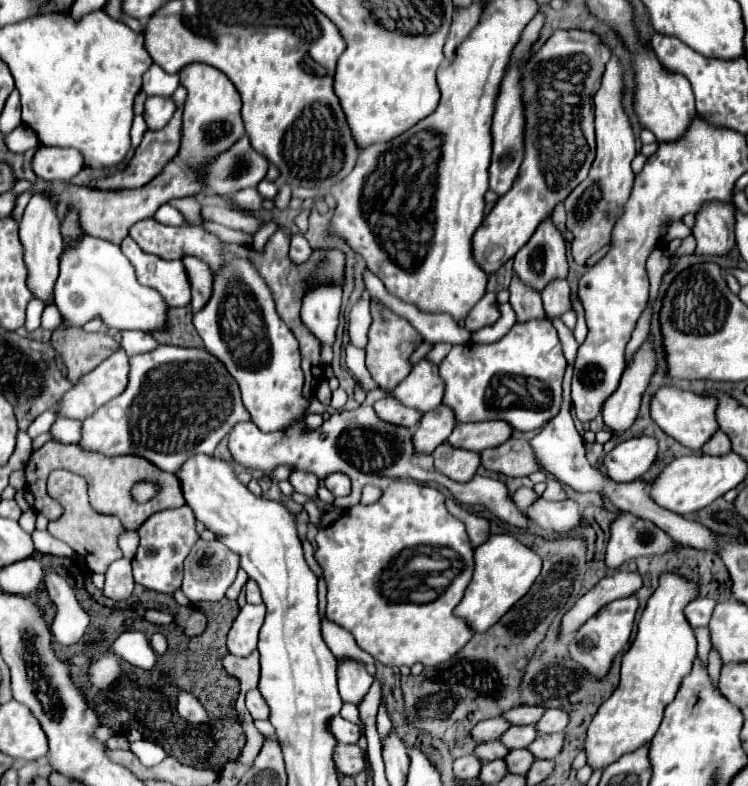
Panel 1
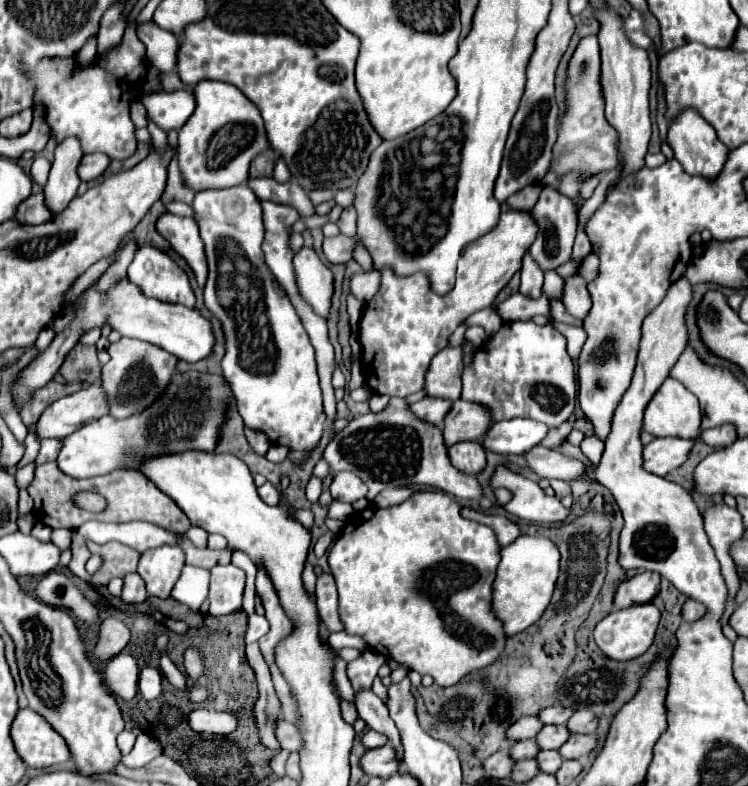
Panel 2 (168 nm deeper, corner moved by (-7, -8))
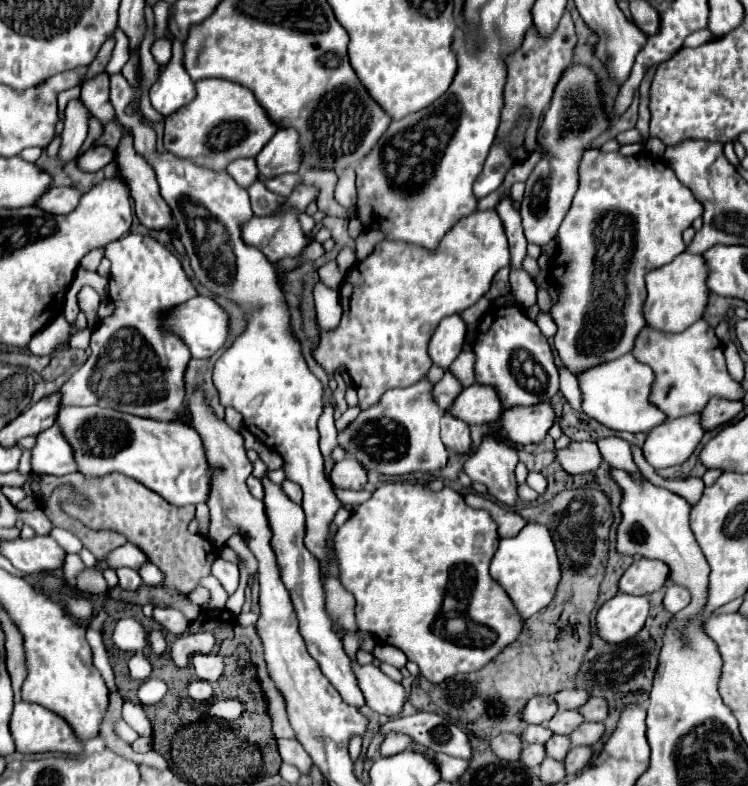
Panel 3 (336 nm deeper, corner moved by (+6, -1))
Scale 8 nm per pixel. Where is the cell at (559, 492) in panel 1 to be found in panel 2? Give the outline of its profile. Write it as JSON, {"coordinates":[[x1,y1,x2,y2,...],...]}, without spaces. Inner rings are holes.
{"coordinates":[[551,481,551,487,555,489,555,497,557,497,565,507,571,507,573,493,571,493,569,483,567,483,567,481]]}

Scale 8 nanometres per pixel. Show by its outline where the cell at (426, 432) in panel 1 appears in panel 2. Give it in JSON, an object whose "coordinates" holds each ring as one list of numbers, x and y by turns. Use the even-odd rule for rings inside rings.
{"coordinates":[[457,399,443,421,443,439,451,447,459,441,477,441,491,423,489,411,477,403]]}

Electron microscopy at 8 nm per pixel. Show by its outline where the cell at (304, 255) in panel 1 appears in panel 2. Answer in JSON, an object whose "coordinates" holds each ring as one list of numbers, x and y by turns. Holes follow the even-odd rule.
{"coordinates":[[303,247,295,255,293,269,297,275,297,287,305,303,309,303,309,307,313,307,317,315,329,319,331,299,335,293,335,279,331,269,317,257,311,247]]}

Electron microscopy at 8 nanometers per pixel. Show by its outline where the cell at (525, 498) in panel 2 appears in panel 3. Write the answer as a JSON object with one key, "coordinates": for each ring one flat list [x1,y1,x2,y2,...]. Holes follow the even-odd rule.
{"coordinates":[[492,422,488,432,482,438,480,448,468,456,468,460,464,462,464,472,470,476,470,480,480,482,488,488,490,496,494,496,498,502,506,504,506,506,514,506,518,502,518,494,516,494,516,478,514,478,514,468,518,464,518,450,514,448,514,444,510,440,506,440,500,434,500,424]]}

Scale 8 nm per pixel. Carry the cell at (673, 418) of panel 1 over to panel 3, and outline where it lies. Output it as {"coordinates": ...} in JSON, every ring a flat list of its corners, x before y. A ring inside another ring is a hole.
{"coordinates":[[632,354,620,356,618,360,610,360,610,364,598,364,596,368,588,368,576,374,576,378,582,392,584,414,598,420,610,430,648,432,666,420,666,416,654,404,648,402,652,380,654,380,652,370,646,364,636,362]]}

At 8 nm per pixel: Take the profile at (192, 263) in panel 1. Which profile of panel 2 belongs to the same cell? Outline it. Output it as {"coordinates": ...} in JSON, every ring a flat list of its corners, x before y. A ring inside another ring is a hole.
{"coordinates":[[167,213,157,221,157,231,187,261,199,287,205,287,205,279,207,279,205,245,201,243,201,235,199,235,195,219,177,217,177,215]]}

